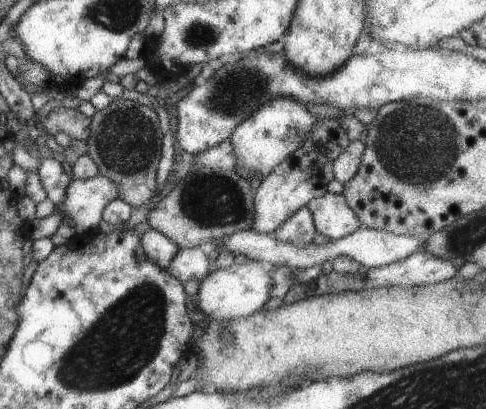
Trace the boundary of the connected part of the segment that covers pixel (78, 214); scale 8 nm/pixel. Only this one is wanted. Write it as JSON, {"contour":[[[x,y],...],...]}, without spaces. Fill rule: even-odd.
{"contour":[[[99,174],[87,180],[72,179],[65,188],[63,202],[54,205],[53,212],[62,219],[73,220],[75,229],[86,233],[97,230],[103,207],[117,197],[117,184]]]}

